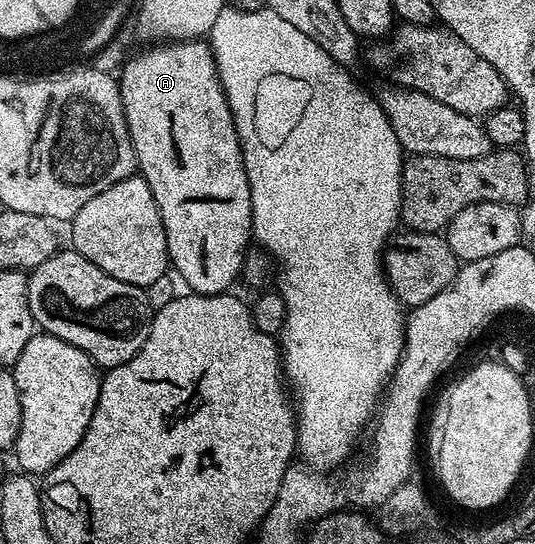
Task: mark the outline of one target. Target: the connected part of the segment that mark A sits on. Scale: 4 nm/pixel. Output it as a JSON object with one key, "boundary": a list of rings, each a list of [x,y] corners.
{"boundary":[[[205,39],[183,40],[181,42],[162,42],[158,48],[150,48],[139,56],[134,56],[122,68],[120,87],[122,90],[122,105],[126,115],[126,125],[130,131],[130,141],[134,147],[136,168],[140,175],[146,179],[152,190],[152,198],[156,198],[156,206],[160,210],[160,218],[164,222],[166,235],[166,254],[169,263],[182,275],[182,280],[187,284],[191,293],[200,296],[217,296],[225,293],[242,275],[242,264],[248,255],[246,243],[251,243],[252,229],[250,227],[250,187],[248,174],[244,170],[242,161],[242,147],[236,134],[236,126],[232,118],[232,110],[222,93],[222,86],[218,82],[218,74],[214,71],[214,58],[209,43]]]}

